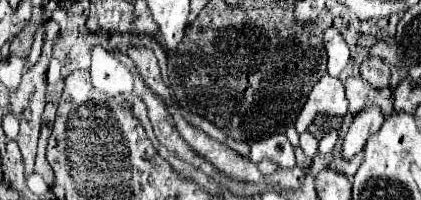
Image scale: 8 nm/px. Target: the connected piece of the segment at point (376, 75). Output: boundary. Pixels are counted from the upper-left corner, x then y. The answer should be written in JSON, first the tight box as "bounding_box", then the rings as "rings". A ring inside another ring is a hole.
{"bounding_box":[361,57,389,89],"rings":[[[369,57],[361,63],[361,79],[375,89],[389,87],[389,65],[379,57]]]}

